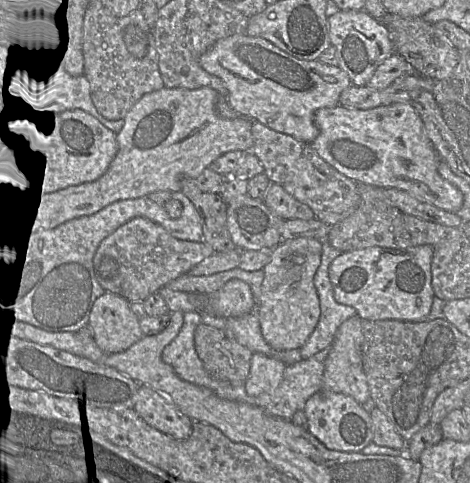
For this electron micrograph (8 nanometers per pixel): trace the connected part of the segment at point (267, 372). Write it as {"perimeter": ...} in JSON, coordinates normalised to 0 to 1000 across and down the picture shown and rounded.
{"perimeter":[[[540,731],[519,803],[530,820],[581,812],[596,795],[611,756],[557,731]]]}

